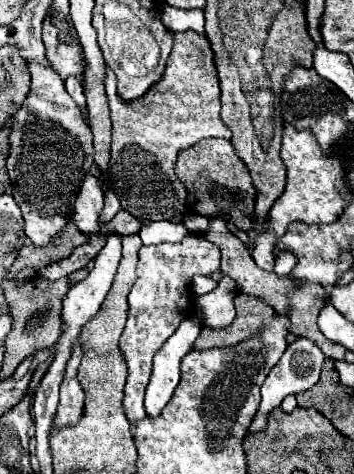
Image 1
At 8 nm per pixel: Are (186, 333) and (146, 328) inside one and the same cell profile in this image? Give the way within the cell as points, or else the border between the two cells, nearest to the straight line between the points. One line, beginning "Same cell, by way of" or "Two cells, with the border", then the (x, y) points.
Two cells, with the border (145, 408), (144, 397), (147, 384), (149, 384), (152, 376), (152, 361), (155, 354), (175, 333), (179, 324), (182, 324), (183, 320), (191, 317)

